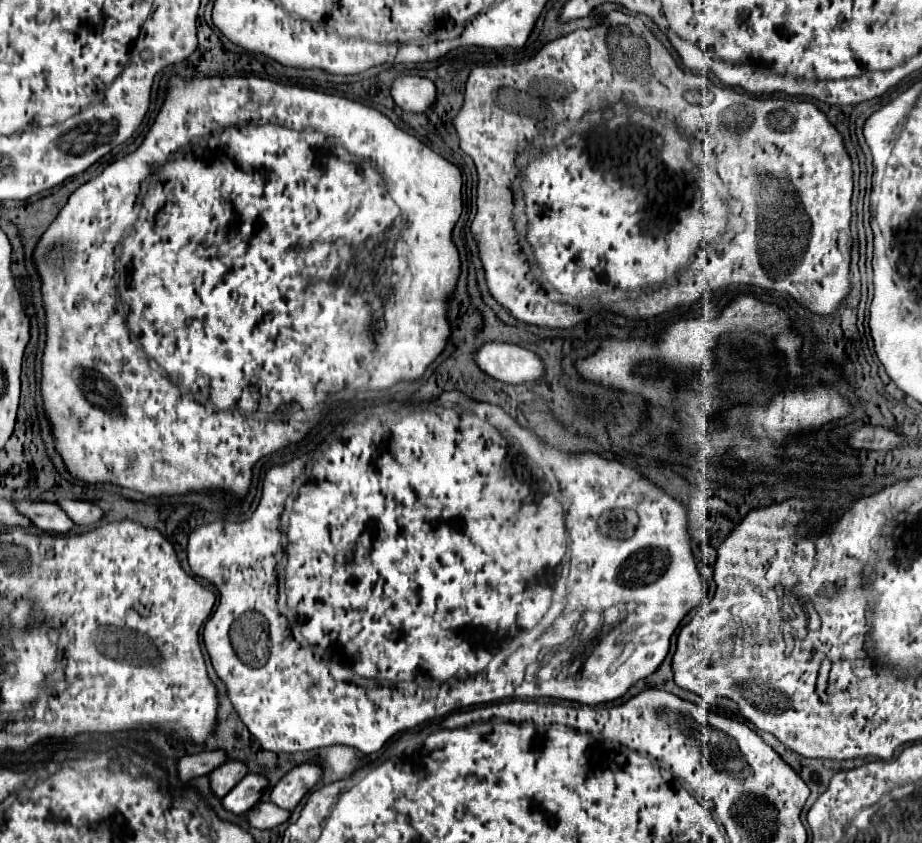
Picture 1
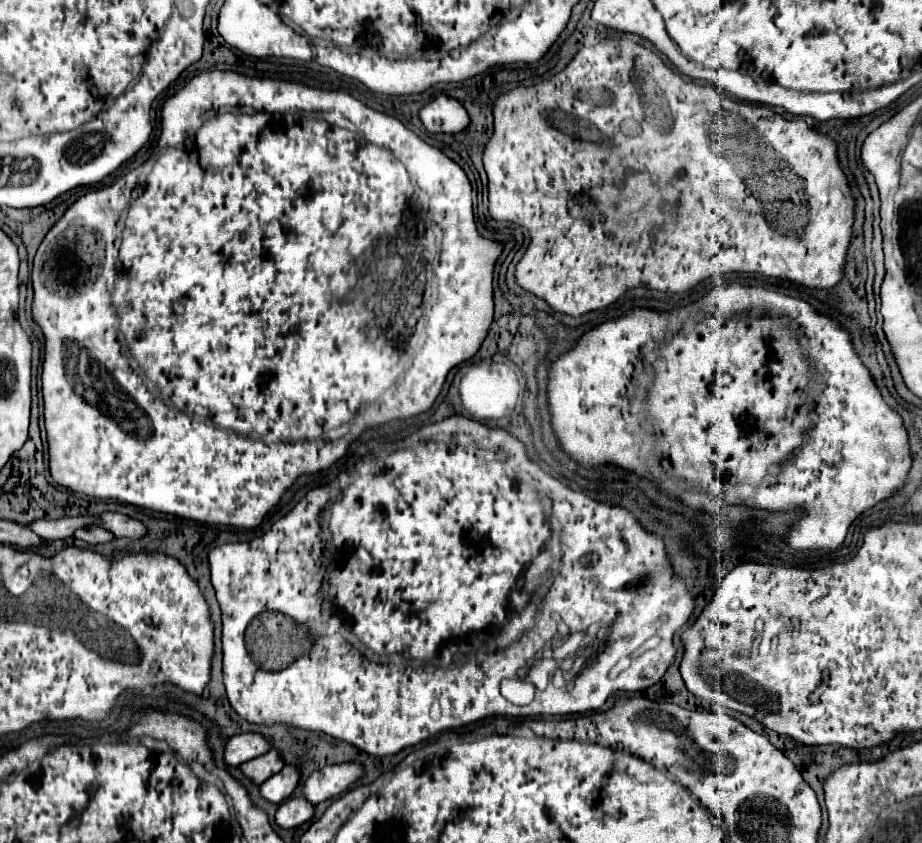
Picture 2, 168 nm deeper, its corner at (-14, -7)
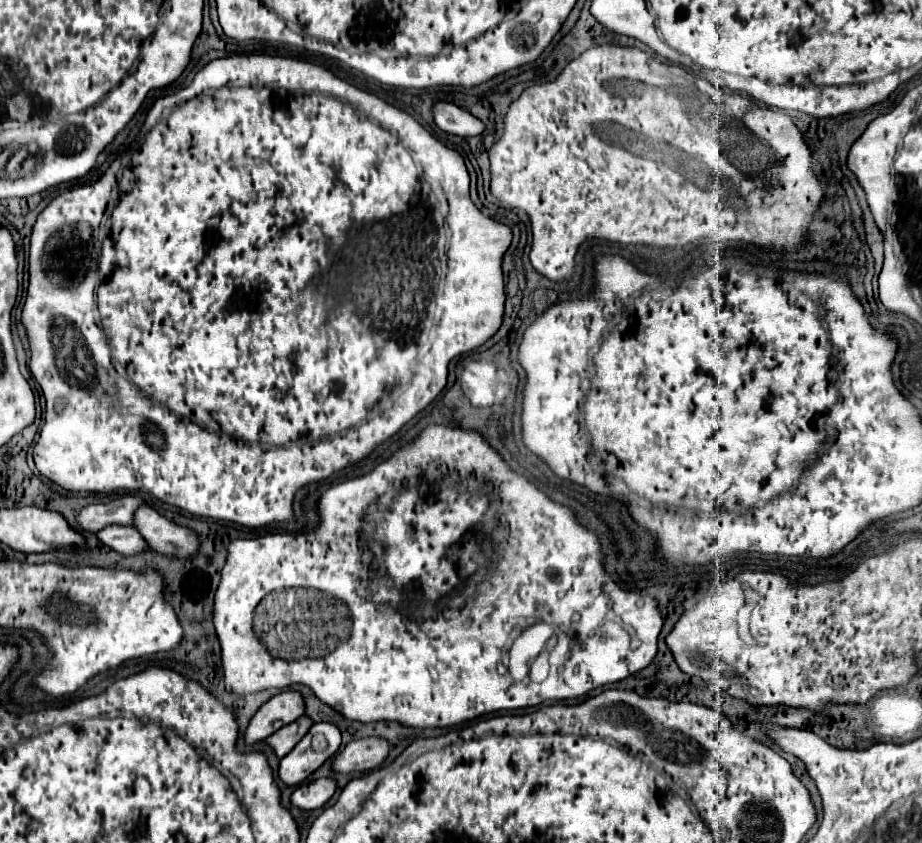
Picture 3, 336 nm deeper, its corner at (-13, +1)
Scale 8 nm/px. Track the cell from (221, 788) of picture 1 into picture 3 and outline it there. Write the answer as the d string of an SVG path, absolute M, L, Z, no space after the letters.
M300 716L296 722L286 724L286 728L280 728L270 738L266 738L266 746L270 746L278 758L284 758L300 742L300 738L304 738L310 726L312 726L310 718Z

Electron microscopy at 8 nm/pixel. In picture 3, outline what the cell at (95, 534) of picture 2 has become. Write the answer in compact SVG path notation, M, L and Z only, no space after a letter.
M110 524L102 530L96 532L98 540L106 546L110 546L112 550L124 554L124 556L132 556L136 552L142 552L148 548L148 544L144 542L144 538L138 534L138 530L134 530L134 526L120 526L120 524Z

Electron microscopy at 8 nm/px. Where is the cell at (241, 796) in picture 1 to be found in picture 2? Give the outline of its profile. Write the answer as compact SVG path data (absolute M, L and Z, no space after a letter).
M283 766L281 772L277 772L275 776L271 776L261 784L261 794L265 800L273 804L281 804L293 794L293 790L299 784L299 778L301 778L299 766Z

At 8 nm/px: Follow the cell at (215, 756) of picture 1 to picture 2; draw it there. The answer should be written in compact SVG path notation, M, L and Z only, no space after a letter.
M259 732L239 734L227 742L225 762L229 766L239 766L255 756L261 756L267 750L271 750L271 742L263 734L259 734Z

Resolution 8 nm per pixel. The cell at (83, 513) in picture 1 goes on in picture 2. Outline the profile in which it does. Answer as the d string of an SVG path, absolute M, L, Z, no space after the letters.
M119 512L101 514L101 522L103 522L103 528L113 532L117 538L139 540L139 538L143 538L143 534L147 534L147 528L143 522L129 518L125 514L119 514Z

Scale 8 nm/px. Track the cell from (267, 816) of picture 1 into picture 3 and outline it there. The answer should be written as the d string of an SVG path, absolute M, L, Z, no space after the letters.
M320 778L320 780L304 782L292 792L290 804L300 808L300 810L322 808L330 800L334 790L336 790L336 784L332 778Z

